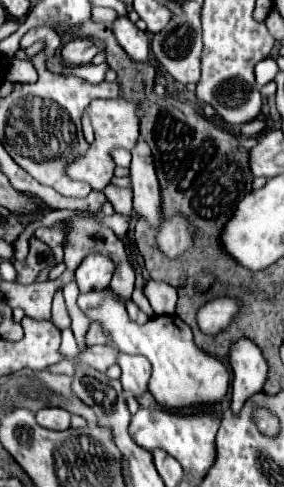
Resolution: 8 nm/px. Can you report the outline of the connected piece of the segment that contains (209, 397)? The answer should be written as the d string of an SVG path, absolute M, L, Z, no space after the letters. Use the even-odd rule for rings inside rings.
M90 291L80 293L80 309L92 319L100 321L104 331L110 335L114 347L128 355L144 355L152 365L152 377L148 383L156 403L166 411L184 411L192 407L210 407L218 403L230 383L228 369L220 359L200 351L192 341L192 329L176 315L152 317L152 323L138 325L128 319L126 305L112 295L112 291Z

